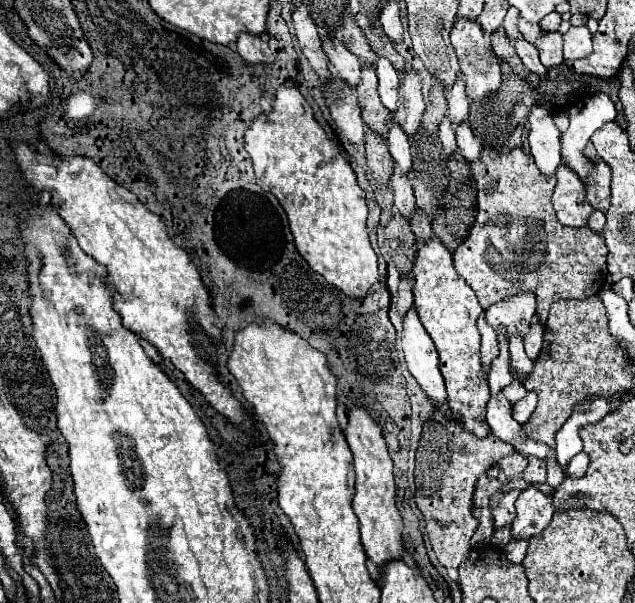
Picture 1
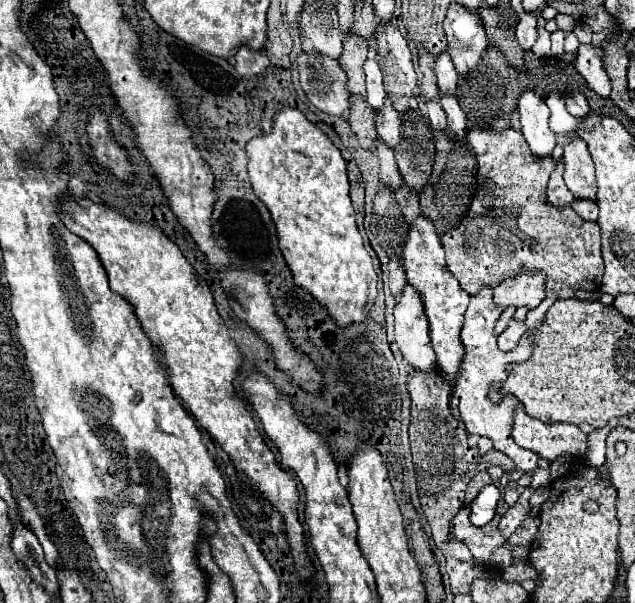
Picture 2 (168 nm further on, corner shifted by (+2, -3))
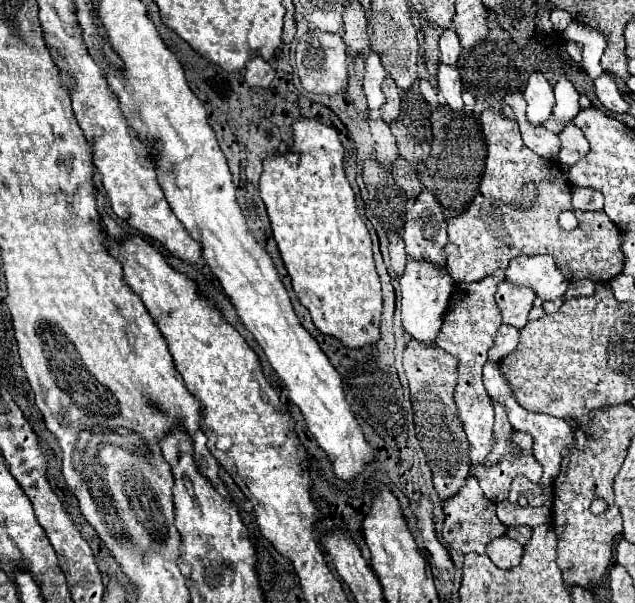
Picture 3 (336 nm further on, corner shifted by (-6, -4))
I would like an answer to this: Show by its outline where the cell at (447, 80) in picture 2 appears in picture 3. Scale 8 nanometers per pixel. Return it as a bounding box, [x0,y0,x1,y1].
[440,28,460,64]

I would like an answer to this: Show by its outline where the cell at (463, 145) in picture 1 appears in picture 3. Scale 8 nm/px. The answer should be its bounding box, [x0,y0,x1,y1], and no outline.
[438,64,464,114]

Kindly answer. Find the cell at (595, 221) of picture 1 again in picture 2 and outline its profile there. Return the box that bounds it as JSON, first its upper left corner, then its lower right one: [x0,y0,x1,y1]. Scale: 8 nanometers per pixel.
[570,199,598,221]

